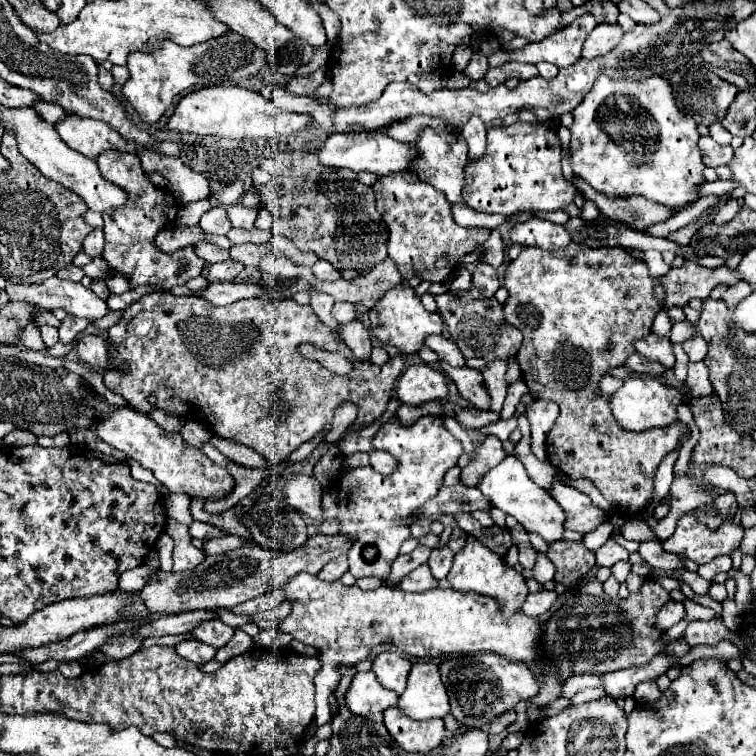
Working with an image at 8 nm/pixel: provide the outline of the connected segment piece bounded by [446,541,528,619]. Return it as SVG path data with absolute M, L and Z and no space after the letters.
M480 541L466 543L466 547L454 555L454 563L452 563L452 569L446 579L448 579L450 587L456 591L476 591L480 595L488 595L488 597L496 599L504 619L510 619L522 607L522 603L528 595L524 577L520 573L516 573L510 565L506 565L500 555L492 553Z

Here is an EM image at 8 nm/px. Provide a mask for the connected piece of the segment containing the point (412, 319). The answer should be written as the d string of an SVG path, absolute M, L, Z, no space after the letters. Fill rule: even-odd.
M398 283L396 287L388 289L368 311L368 317L372 335L384 345L396 345L402 353L416 353L422 347L424 335L438 335L444 329L442 317L438 313L426 311L414 287L408 287L406 283Z

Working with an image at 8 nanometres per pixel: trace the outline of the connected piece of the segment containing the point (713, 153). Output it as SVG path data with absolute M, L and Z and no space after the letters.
M702 135L700 141L698 141L698 147L700 147L700 153L702 153L702 159L704 159L706 167L728 165L732 155L734 155L730 145L720 145L710 135Z

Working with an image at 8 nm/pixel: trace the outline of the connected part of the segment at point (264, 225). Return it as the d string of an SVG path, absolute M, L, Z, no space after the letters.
M262 207L260 211L258 211L258 219L256 219L256 229L266 229L266 231L272 231L272 223L274 223L274 217L272 217L272 213L266 209L266 207Z

